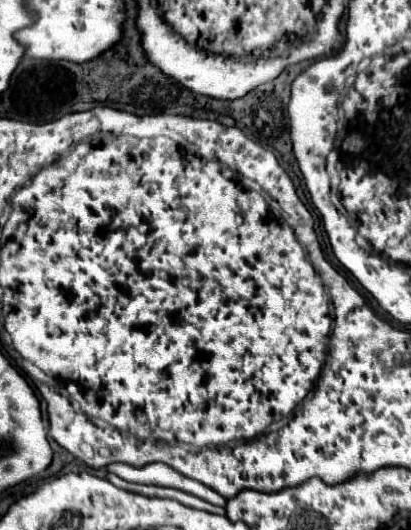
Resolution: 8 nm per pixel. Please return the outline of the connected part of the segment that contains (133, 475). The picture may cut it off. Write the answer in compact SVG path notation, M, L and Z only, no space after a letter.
M158 462L158 464L146 464L142 468L136 466L126 466L126 464L110 464L106 466L108 472L114 472L116 476L120 476L126 482L144 482L144 484L154 484L154 486L166 486L166 488L178 488L178 490L186 490L210 504L218 504L218 506L226 506L226 498L220 496L218 492L214 492L212 488L194 482L182 474L178 474L176 470L170 470L170 466Z

